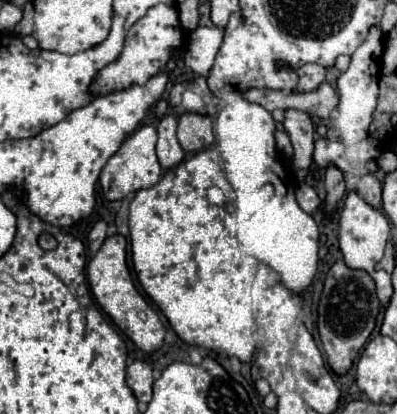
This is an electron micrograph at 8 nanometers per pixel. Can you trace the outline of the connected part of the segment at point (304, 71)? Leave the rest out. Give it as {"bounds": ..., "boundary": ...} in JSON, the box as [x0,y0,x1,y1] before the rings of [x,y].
{"bounds":[295,65,325,93],"boundary":[[[303,65],[301,69],[297,69],[299,75],[299,83],[295,87],[297,93],[311,93],[313,89],[317,89],[321,83],[325,83],[325,67],[321,65]]]}

